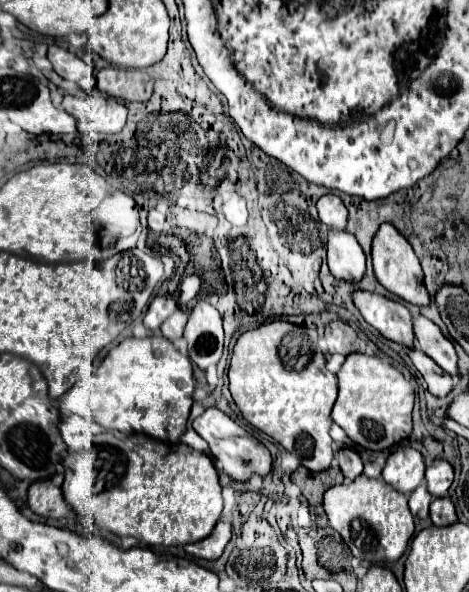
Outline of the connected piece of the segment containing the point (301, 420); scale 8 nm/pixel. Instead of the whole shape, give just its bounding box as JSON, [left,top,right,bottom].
[228,320,336,472]

